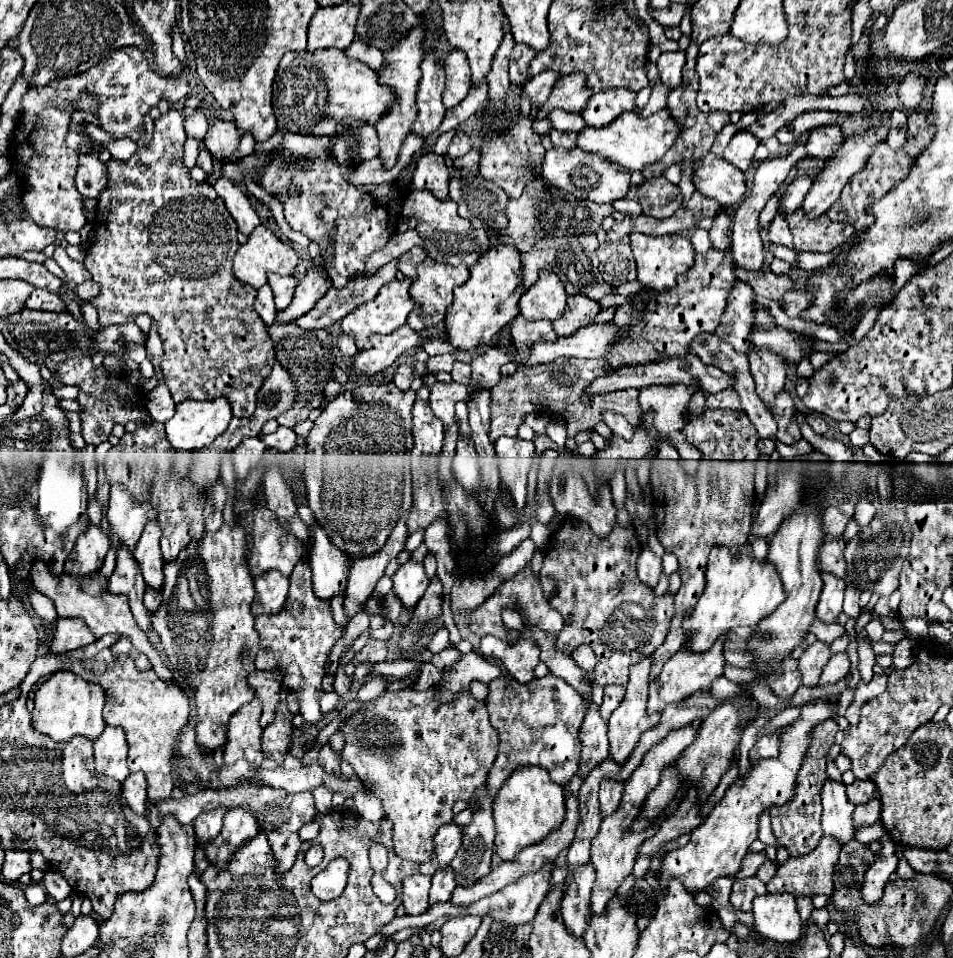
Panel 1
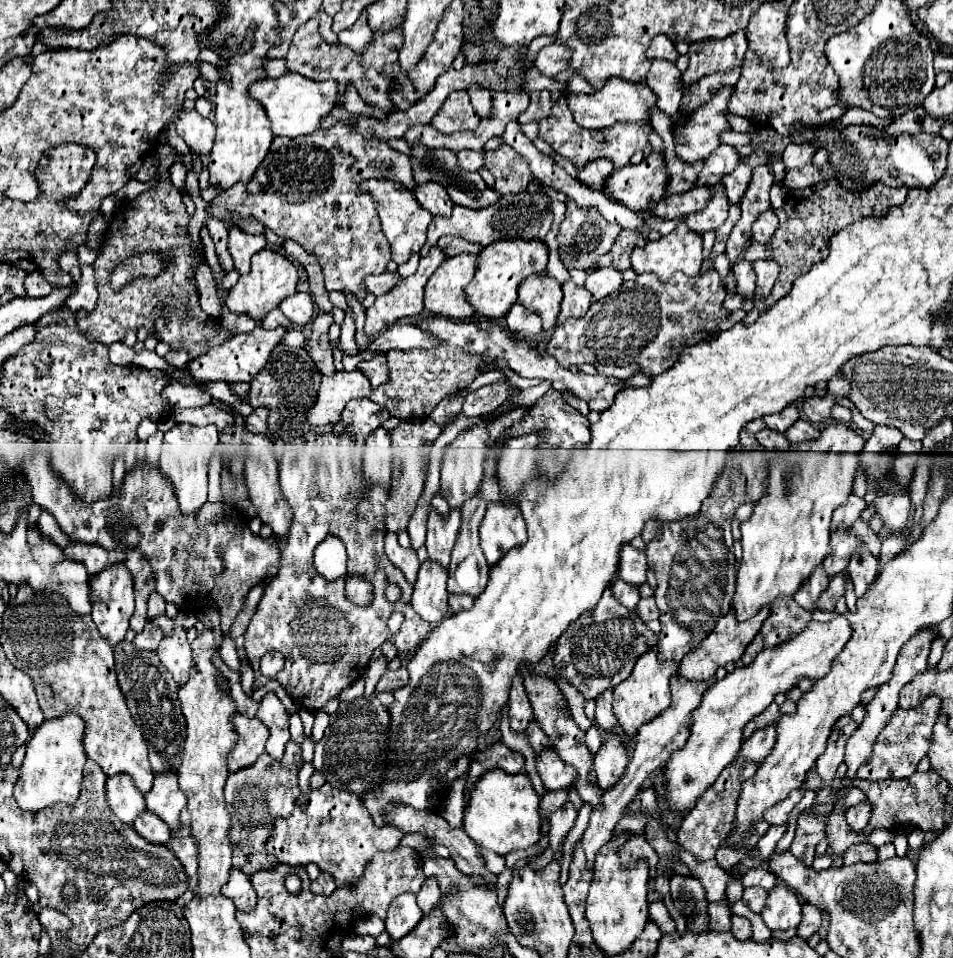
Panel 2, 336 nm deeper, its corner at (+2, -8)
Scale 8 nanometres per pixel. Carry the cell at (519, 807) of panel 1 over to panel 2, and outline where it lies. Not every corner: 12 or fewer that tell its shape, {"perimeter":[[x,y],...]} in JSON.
{"perimeter":[[489,770],[471,790],[463,830],[509,854],[541,838],[525,772]]}

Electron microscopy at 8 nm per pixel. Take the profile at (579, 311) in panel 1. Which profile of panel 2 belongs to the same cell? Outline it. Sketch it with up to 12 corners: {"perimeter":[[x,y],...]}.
{"perimeter":[[571,280],[563,284],[557,326],[567,318],[581,318],[593,296]]}

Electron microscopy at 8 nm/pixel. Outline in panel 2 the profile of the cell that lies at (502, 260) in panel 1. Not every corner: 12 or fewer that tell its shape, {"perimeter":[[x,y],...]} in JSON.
{"perimeter":[[499,240],[465,288],[475,314],[503,318],[519,284],[547,270],[541,240]]}

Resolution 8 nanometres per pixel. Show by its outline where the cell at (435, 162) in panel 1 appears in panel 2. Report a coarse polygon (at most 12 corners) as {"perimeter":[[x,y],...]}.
{"perimeter":[[441,184],[415,186],[419,204],[435,216],[451,216],[453,202]]}

